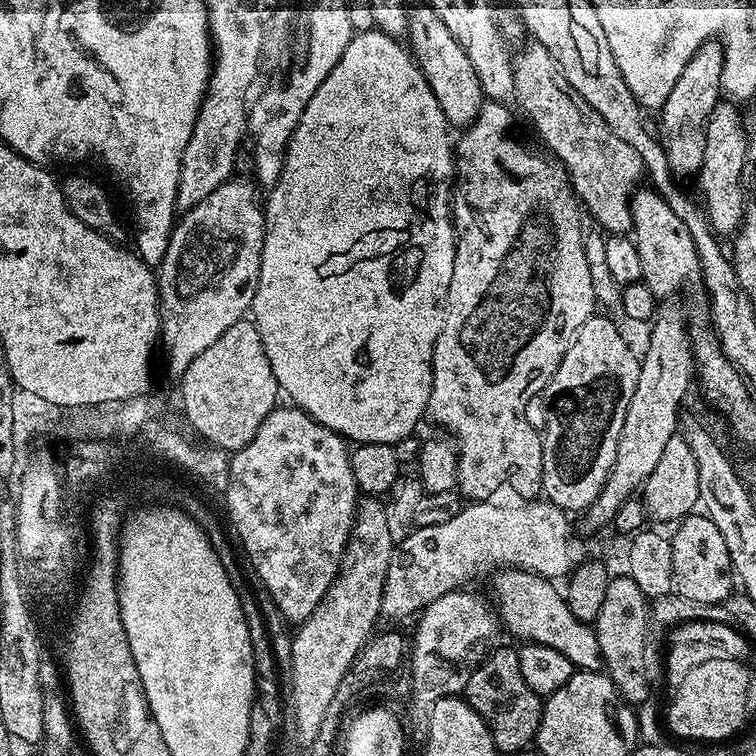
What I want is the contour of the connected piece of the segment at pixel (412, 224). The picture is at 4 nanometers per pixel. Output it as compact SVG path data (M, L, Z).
M379 30L370 32L357 32L353 35L350 46L338 58L338 66L326 74L326 82L314 90L314 98L306 102L306 110L302 110L302 118L298 118L298 126L294 134L288 139L288 148L284 152L284 165L282 174L278 182L267 193L268 204L263 205L264 209L264 245L262 246L262 266L258 274L258 290L252 299L250 309L251 319L256 325L258 334L262 338L262 346L266 350L266 358L270 358L270 370L274 370L276 385L280 387L281 393L289 396L291 403L303 410L307 416L313 416L322 426L334 430L339 436L344 437L345 441L355 442L356 444L391 444L394 445L400 439L413 435L417 431L416 427L420 424L420 419L426 416L428 412L428 403L432 393L432 355L434 346L438 342L438 334L442 334L444 325L444 311L448 305L448 291L450 290L450 274L454 274L454 254L456 253L456 237L454 235L454 221L450 215L450 193L454 187L454 140L448 137L450 125L442 106L438 106L438 98L434 98L434 90L426 82L422 70L417 66L416 61L412 59L411 51L397 37L388 36Z

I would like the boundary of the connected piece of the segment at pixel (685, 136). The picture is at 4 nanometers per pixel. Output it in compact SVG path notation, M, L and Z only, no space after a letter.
M707 40L705 44L686 62L686 70L678 74L670 98L658 109L660 116L659 139L662 141L665 156L668 159L671 173L676 178L681 176L695 177L702 166L706 154L706 122L708 115L716 104L721 103L722 70L724 69L724 45L719 40Z

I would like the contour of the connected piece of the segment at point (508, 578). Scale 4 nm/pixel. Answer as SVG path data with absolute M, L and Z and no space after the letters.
M506 568L491 577L494 607L498 613L503 631L517 636L520 642L550 646L566 658L570 658L573 669L599 672L603 669L602 650L598 650L596 629L591 623L574 618L567 599L555 588L551 579L536 572L526 572L521 568Z

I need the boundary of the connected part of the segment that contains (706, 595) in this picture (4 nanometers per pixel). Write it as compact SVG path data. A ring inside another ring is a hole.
M705 514L685 516L675 528L676 533L670 536L674 554L674 592L691 601L724 604L732 592L734 573L721 531Z

